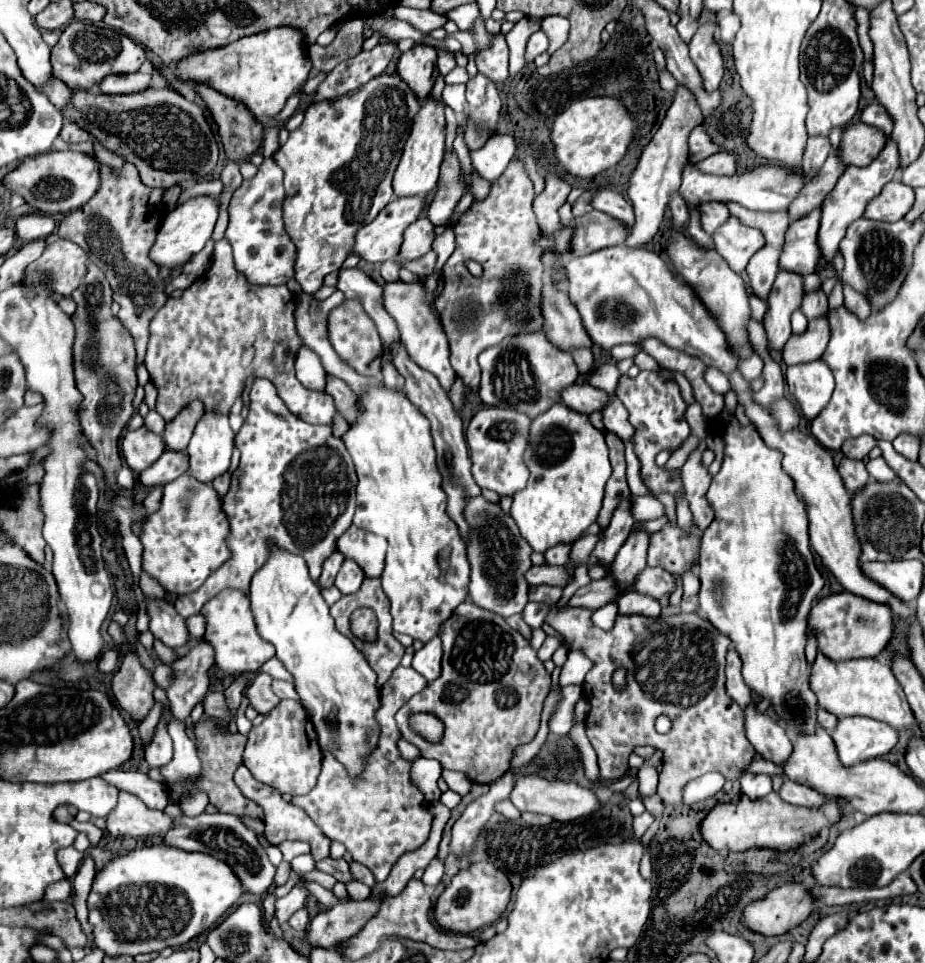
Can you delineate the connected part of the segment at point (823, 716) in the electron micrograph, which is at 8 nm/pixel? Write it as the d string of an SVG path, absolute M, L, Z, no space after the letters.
M817 709L817 719L819 719L819 725L821 725L827 733L831 733L831 731L835 729L837 721L839 721L837 715L833 715L833 713L825 711L825 709Z

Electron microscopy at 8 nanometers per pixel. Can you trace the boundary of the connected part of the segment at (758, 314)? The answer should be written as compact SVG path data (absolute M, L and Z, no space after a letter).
M749 295L749 305L751 305L751 317L757 321L763 321L763 315L767 311L765 301L761 301L757 295Z

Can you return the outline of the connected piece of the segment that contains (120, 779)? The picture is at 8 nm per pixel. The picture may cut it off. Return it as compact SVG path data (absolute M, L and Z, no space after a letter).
M115 769L115 771L105 773L103 779L109 781L117 789L125 789L125 791L141 797L141 801L145 805L149 805L151 809L165 809L165 805L169 803L167 789L161 783L149 779L147 775L143 775L139 771Z

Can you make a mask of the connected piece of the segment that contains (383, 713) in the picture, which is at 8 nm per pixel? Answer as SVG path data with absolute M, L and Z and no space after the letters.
M397 667L391 679L381 687L383 703L377 711L381 741L377 753L373 755L373 761L369 761L367 773L361 779L351 781L345 773L345 767L339 761L333 761L329 753L325 753L317 787L309 795L291 799L293 805L301 807L313 819L325 837L343 843L353 861L367 865L377 881L387 879L391 867L403 853L415 851L427 841L433 823L429 801L411 781L413 761L403 759L397 749L401 731L395 723L395 713L405 705L405 701L409 701L415 693L421 693L425 687L425 677L421 677L413 667Z

